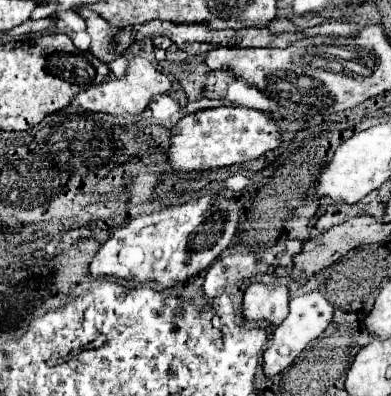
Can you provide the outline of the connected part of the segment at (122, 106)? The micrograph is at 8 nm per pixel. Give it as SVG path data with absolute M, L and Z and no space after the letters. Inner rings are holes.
M136 56L128 60L128 70L124 78L110 76L108 82L80 92L74 98L74 102L78 102L88 112L104 112L112 116L136 116L136 114L142 114L156 96L166 96L170 92L172 92L170 80L162 72L158 72L152 62Z

